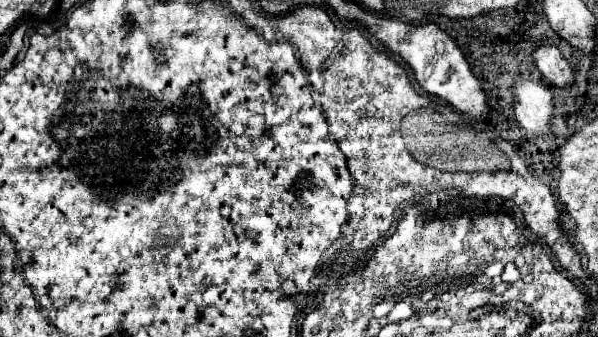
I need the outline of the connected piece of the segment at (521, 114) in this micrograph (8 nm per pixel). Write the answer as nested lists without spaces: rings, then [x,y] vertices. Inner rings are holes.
[[[518,79],[512,85],[516,97],[514,115],[526,131],[534,135],[546,135],[552,119],[552,91],[540,83]]]

